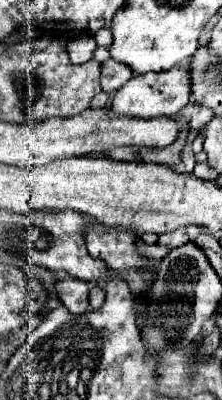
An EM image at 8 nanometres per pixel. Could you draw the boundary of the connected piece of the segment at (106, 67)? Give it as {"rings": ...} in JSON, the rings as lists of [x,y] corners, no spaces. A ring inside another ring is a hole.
{"rings":[[[112,58],[102,62],[100,70],[102,70],[100,84],[102,84],[102,90],[108,92],[108,94],[114,94],[116,88],[124,86],[134,76],[134,72],[126,64],[120,64],[120,62],[112,60]]]}

